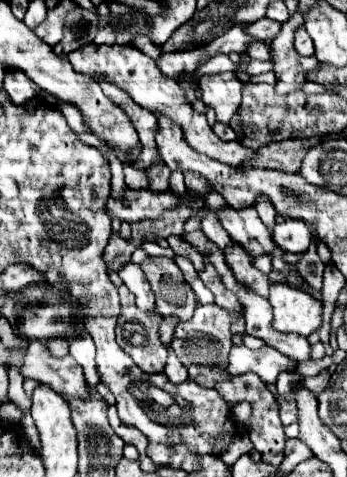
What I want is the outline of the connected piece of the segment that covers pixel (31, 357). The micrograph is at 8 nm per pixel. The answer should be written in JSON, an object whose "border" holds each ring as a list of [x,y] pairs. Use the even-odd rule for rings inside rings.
{"border":[[[29,341],[29,351],[25,355],[21,375],[25,379],[41,381],[43,385],[55,389],[57,393],[67,393],[73,397],[91,391],[91,387],[83,379],[85,375],[81,365],[73,357],[63,359],[51,357],[45,349],[45,343],[41,341]]]}

